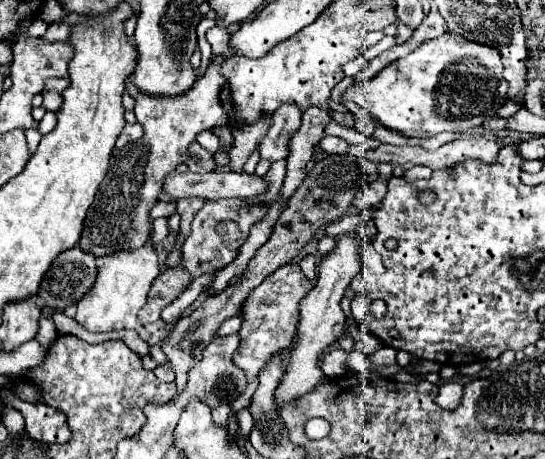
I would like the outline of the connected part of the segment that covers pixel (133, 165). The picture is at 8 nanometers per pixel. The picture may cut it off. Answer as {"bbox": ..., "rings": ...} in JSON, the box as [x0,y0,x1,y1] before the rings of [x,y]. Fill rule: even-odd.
{"bbox":[79,56,227,256],"rings":[[[215,56],[211,60],[211,64],[207,66],[205,74],[195,80],[195,84],[183,92],[183,94],[177,94],[177,96],[151,96],[151,94],[145,94],[141,92],[131,76],[125,80],[127,82],[127,92],[131,96],[135,96],[135,116],[137,116],[137,122],[143,124],[145,128],[145,134],[141,140],[133,142],[133,144],[127,144],[119,150],[113,152],[111,160],[109,160],[109,170],[107,170],[107,176],[105,180],[101,182],[97,194],[95,194],[95,200],[93,204],[89,206],[89,212],[87,212],[87,218],[85,218],[85,226],[83,226],[83,232],[81,232],[81,240],[79,240],[79,248],[93,254],[93,256],[109,256],[109,254],[115,254],[115,252],[121,252],[121,250],[137,250],[139,246],[143,246],[149,238],[151,238],[151,232],[153,232],[153,222],[151,222],[151,208],[159,202],[159,194],[161,194],[161,188],[163,188],[163,182],[165,178],[169,176],[169,172],[173,172],[177,168],[177,164],[185,162],[187,160],[187,148],[191,146],[191,142],[195,142],[197,134],[203,132],[203,130],[211,130],[215,126],[227,126],[227,114],[221,106],[221,100],[219,100],[219,92],[221,92],[221,86],[227,84],[225,76],[221,74],[221,64],[223,64],[225,56]]]}

